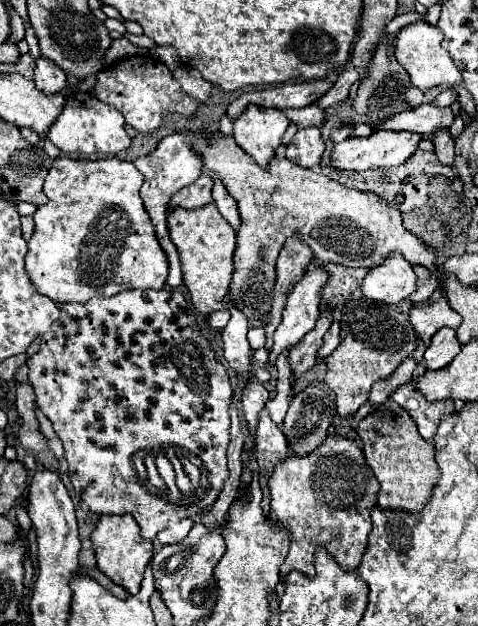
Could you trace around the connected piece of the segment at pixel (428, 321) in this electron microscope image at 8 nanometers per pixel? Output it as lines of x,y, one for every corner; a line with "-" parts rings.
444,298
436,300
436,304
426,304
426,308
412,308
408,314
410,324
424,342
430,342
432,334
436,334
442,326
458,328
462,324
462,316
454,312

